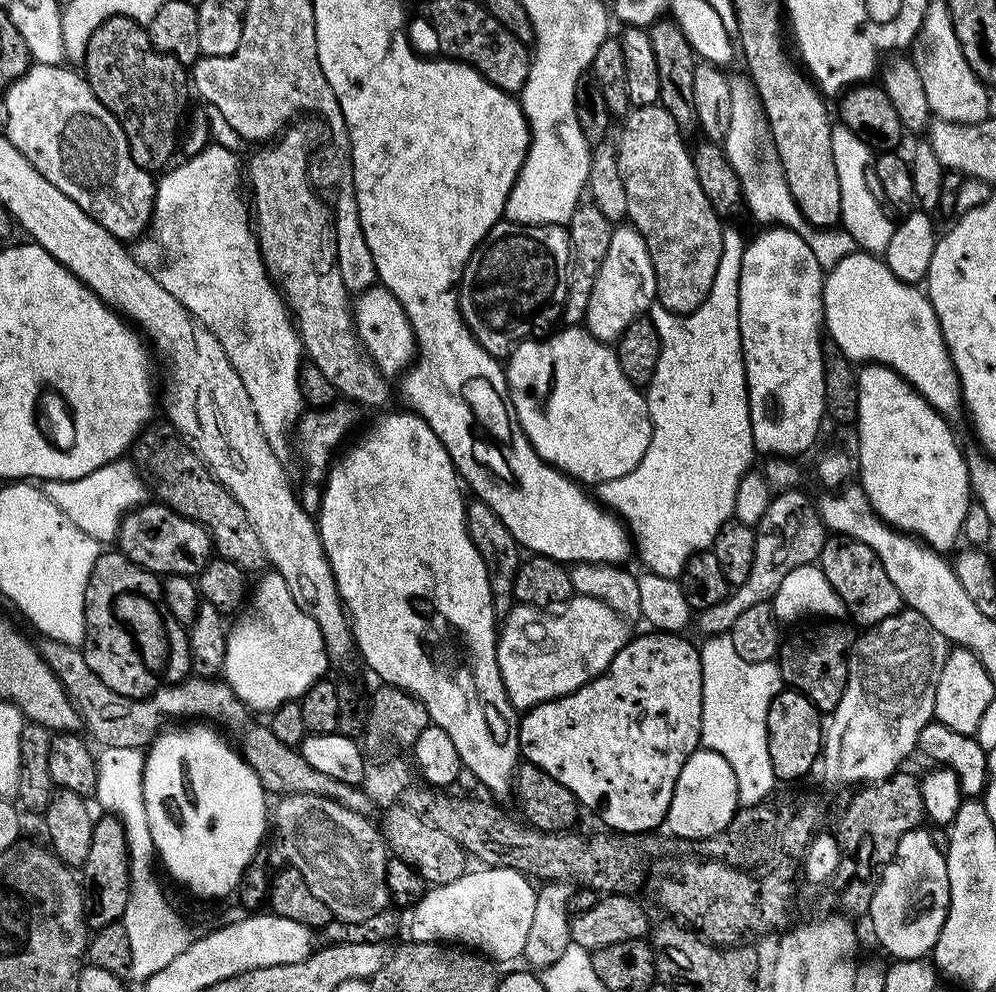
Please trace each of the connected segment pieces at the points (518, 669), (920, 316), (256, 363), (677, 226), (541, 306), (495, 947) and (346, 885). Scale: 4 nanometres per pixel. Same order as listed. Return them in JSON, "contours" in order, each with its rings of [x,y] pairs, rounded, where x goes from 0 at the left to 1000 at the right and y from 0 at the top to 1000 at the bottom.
{"contours":[[[[575,600],[569,609],[561,615],[538,613],[535,609],[515,608],[514,613],[505,622],[498,642],[498,666],[508,692],[508,700],[519,716],[538,714],[547,706],[559,706],[562,702],[571,702],[588,692],[598,681],[604,680],[618,660],[631,650],[632,626],[621,621],[615,613],[608,611],[600,603]]],[[[860,252],[843,261],[843,263],[841,263],[835,271],[832,271],[828,275],[826,284],[826,330],[830,340],[839,346],[841,351],[843,351],[844,355],[848,358],[849,362],[854,366],[882,366],[899,372],[899,374],[903,376],[903,378],[907,380],[907,382],[910,383],[924,399],[930,401],[932,407],[935,408],[941,416],[948,420],[948,422],[958,425],[960,424],[959,422],[964,417],[966,419],[968,415],[967,395],[965,393],[964,382],[961,379],[957,363],[953,359],[953,353],[949,347],[949,343],[946,341],[945,330],[942,327],[942,321],[938,315],[937,306],[933,304],[931,295],[925,291],[923,293],[922,291],[923,289],[921,287],[912,286],[908,282],[902,281],[902,279],[898,277],[897,273],[894,272],[892,266],[889,265],[883,257],[868,254],[866,252]]],[[[210,143],[199,155],[182,162],[178,169],[170,168],[157,181],[157,199],[153,201],[153,224],[148,235],[136,243],[132,251],[133,259],[139,264],[139,268],[143,268],[153,277],[155,284],[159,284],[163,292],[175,296],[175,300],[179,300],[179,304],[187,308],[190,317],[196,319],[203,330],[211,333],[215,341],[219,341],[223,353],[227,353],[227,361],[231,361],[235,373],[243,381],[247,397],[251,397],[251,405],[255,409],[259,429],[263,429],[263,438],[269,443],[278,460],[288,461],[291,436],[303,418],[303,348],[289,307],[285,305],[281,291],[274,286],[265,267],[261,246],[257,243],[250,203],[246,195],[245,198],[241,195],[243,161],[231,150],[224,149],[217,143]]],[[[662,103],[635,109],[626,118],[624,125],[627,130],[618,141],[620,171],[624,171],[624,183],[629,186],[631,222],[634,229],[645,236],[649,252],[653,252],[653,260],[657,264],[660,303],[675,315],[696,315],[713,296],[713,288],[717,288],[717,276],[721,276],[728,231],[725,219],[717,212],[713,200],[709,200],[709,192],[705,192],[697,175],[695,154],[692,146],[687,146],[688,138],[677,119],[673,119],[671,112]]],[[[497,226],[482,245],[481,250],[470,262],[462,278],[462,316],[476,341],[493,359],[506,361],[524,343],[535,338],[534,326],[541,315],[549,310],[561,311],[568,300],[570,291],[570,261],[572,260],[572,240],[565,226]]],[[[482,873],[473,876],[464,885],[435,892],[413,916],[411,947],[415,951],[453,950],[482,959],[499,971],[512,970],[525,963],[539,908],[539,894],[525,879],[512,874]]],[[[291,800],[290,802],[280,803],[276,808],[278,810],[275,810],[275,835],[277,831],[277,847],[281,850],[282,861],[289,866],[286,868],[292,874],[298,875],[305,882],[307,885],[307,893],[311,893],[315,905],[327,909],[327,913],[333,918],[336,926],[345,927],[349,931],[351,929],[363,929],[367,925],[376,925],[376,921],[385,919],[391,914],[392,904],[390,902],[390,894],[388,893],[388,873],[392,866],[392,860],[390,858],[390,852],[386,849],[386,844],[382,842],[381,838],[376,837],[374,828],[370,824],[359,821],[347,813],[343,813],[337,806],[332,806],[319,800]]]]}

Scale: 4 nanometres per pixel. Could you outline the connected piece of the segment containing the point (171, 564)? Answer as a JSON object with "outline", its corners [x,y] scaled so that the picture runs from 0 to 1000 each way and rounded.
{"outline":[[[146,506],[124,519],[120,527],[118,552],[139,571],[162,582],[200,582],[215,560],[213,542],[203,529],[160,506]]]}

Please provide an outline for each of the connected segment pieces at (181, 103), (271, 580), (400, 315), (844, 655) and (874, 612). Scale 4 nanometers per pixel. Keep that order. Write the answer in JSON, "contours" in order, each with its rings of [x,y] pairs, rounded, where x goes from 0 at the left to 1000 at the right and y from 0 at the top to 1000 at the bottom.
{"contours":[[[[111,16],[88,39],[88,52],[82,61],[82,76],[90,91],[94,91],[94,99],[98,99],[98,103],[102,103],[102,107],[106,107],[106,111],[110,111],[114,119],[118,119],[129,140],[135,163],[139,163],[139,167],[143,167],[148,173],[160,174],[170,164],[168,161],[172,159],[173,152],[176,149],[178,152],[179,149],[181,120],[184,119],[185,108],[189,105],[189,93],[191,97],[190,70],[181,65],[179,58],[160,52],[153,45],[146,25],[126,16]]],[[[275,575],[266,576],[261,583],[258,589],[256,586],[251,604],[236,622],[237,630],[229,633],[223,681],[233,693],[235,700],[239,700],[241,707],[248,710],[250,715],[257,717],[258,714],[259,717],[265,718],[264,720],[272,720],[276,714],[287,708],[300,707],[301,703],[307,700],[307,696],[315,692],[315,688],[326,684],[328,677],[325,676],[328,675],[329,669],[331,670],[331,662],[315,623],[308,621],[299,611],[299,607],[295,607],[284,583]]],[[[388,289],[368,290],[356,299],[355,322],[357,339],[365,354],[378,366],[380,374],[391,381],[401,380],[413,368],[418,357],[416,333],[408,321],[408,313],[404,313],[404,304],[400,304],[400,300],[396,300]]],[[[819,627],[816,633],[786,646],[781,658],[784,686],[794,697],[804,698],[824,719],[834,720],[845,708],[851,686],[851,660],[855,657],[857,637],[847,627]]],[[[835,538],[828,543],[821,572],[829,579],[829,587],[837,591],[841,603],[846,607],[850,620],[856,621],[863,631],[874,631],[890,623],[900,621],[909,612],[909,607],[902,599],[902,591],[894,587],[894,579],[890,579],[890,571],[869,550],[869,546],[861,546],[853,540]]]]}

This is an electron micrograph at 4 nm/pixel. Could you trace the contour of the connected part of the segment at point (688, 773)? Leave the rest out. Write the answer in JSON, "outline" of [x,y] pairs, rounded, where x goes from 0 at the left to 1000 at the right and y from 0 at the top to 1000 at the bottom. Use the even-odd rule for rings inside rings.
{"outline":[[[700,756],[689,772],[685,772],[685,780],[681,780],[677,804],[671,814],[670,838],[684,848],[709,847],[724,839],[735,828],[742,810],[741,788],[737,784],[737,776],[733,776],[733,768],[729,768],[725,760]]]}

